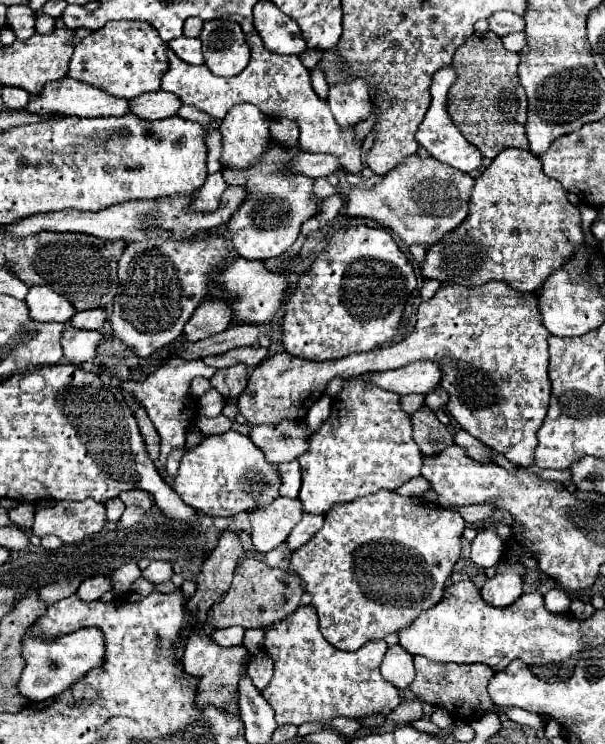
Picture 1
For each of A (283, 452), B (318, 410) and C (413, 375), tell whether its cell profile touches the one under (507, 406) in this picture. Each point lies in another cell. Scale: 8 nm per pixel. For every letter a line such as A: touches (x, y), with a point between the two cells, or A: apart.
A: touches (278, 421)
B: touches (311, 406)
C: touches (409, 364)

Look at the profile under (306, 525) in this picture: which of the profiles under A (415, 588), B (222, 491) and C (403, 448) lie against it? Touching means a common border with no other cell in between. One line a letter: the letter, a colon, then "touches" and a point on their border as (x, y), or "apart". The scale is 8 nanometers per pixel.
A: touches (311, 536)
B: apart
C: touches (314, 513)

